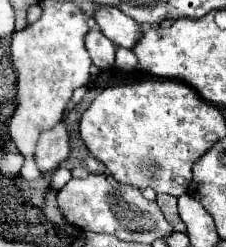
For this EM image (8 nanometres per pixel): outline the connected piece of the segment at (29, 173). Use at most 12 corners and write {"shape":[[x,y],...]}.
{"shape":[[27,157],[21,167],[21,177],[35,181],[41,171],[35,157]]}

